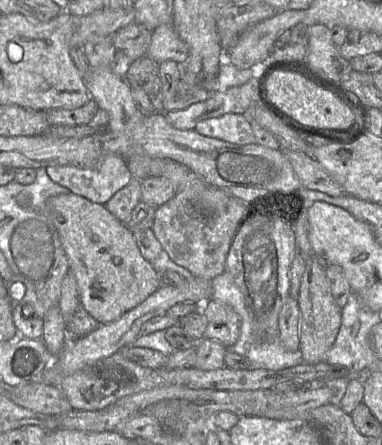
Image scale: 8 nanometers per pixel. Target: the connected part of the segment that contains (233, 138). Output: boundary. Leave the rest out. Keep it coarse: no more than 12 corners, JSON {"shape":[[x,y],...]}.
{"shape":[[243,114],[198,122],[203,136],[238,145],[256,143]]}

